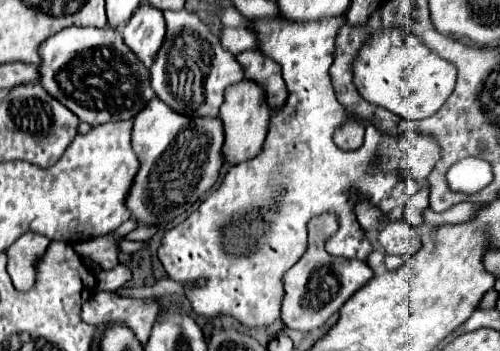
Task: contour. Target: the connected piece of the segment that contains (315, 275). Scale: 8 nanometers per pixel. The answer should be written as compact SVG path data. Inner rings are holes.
M325 212L315 219L311 219L309 223L309 249L307 253L297 261L295 267L291 267L285 273L285 301L283 301L283 309L281 309L281 321L285 327L295 329L295 331L311 331L321 327L333 313L337 313L341 309L341 305L359 289L363 287L375 273L373 269L365 263L365 261L355 261L355 259L339 259L339 257L331 257L323 245L337 230L339 223L337 217L333 213Z

